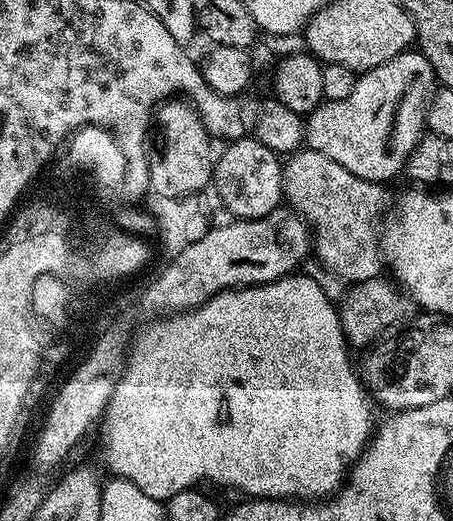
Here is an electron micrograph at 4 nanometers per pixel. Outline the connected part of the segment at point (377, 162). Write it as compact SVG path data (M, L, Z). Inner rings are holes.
M419 51L400 53L394 59L359 74L354 83L354 91L350 91L346 99L324 101L316 110L307 114L304 126L307 148L322 151L322 155L334 159L334 163L346 167L350 175L358 175L358 179L388 183L391 177L405 172L408 157L415 151L420 138L425 136L426 110L433 89L434 74L428 60Z

